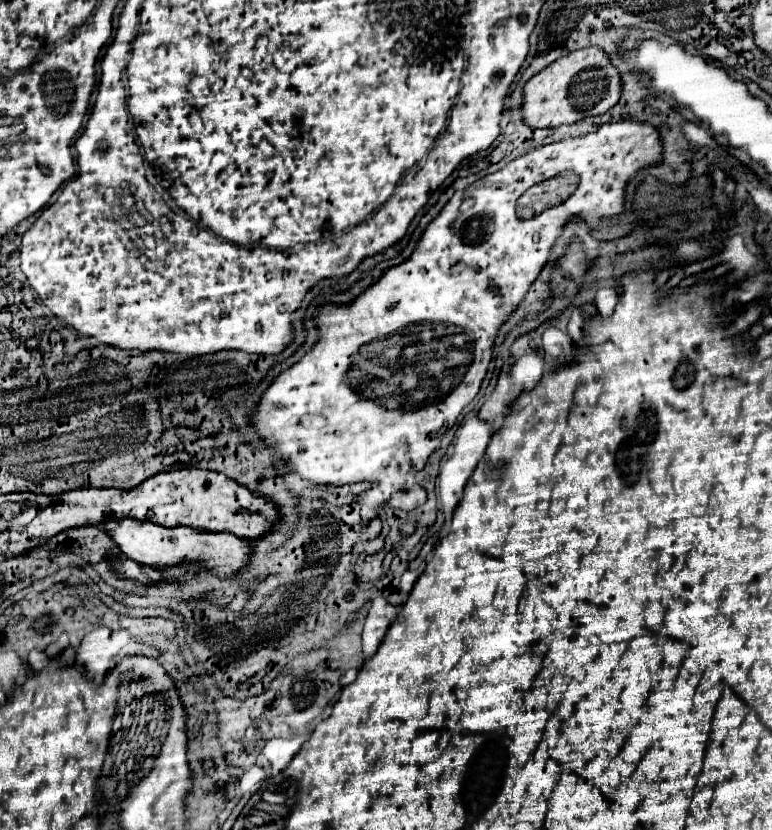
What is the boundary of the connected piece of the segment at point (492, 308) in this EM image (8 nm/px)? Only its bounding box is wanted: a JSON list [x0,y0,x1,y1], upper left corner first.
[251,121,663,489]

